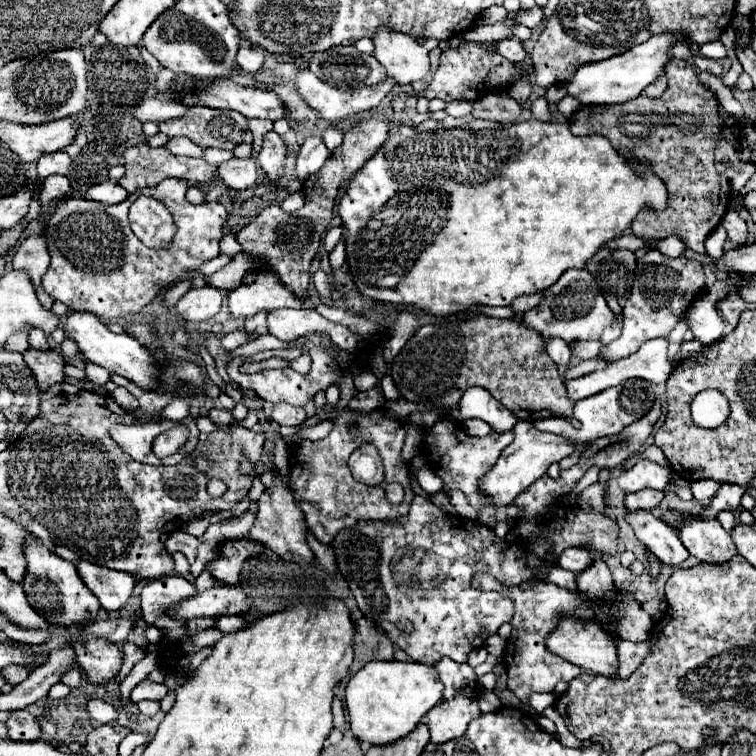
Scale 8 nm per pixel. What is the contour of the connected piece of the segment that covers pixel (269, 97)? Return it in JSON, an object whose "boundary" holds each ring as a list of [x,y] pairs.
{"boundary":[[[213,82],[199,98],[209,108],[225,108],[241,112],[245,118],[285,118],[287,106],[269,90],[245,90],[245,86],[233,86],[233,82]]]}

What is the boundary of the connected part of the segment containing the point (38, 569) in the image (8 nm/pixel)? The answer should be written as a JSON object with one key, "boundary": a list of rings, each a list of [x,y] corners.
{"boundary":[[[31,540],[25,546],[27,556],[27,576],[23,580],[23,590],[29,604],[53,626],[73,626],[83,622],[93,622],[101,612],[99,600],[89,592],[89,588],[79,580],[77,568],[73,562],[59,558],[49,552],[41,542]]]}

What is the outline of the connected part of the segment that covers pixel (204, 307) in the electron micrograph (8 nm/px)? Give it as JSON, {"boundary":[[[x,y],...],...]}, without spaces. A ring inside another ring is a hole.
{"boundary":[[[213,286],[191,288],[175,306],[181,322],[205,322],[213,318],[223,302],[225,290]]]}

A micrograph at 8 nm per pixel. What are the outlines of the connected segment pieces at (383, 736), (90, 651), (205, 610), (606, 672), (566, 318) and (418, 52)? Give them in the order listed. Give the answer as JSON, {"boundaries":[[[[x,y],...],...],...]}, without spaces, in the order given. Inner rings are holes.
{"boundaries":[[[[367,662],[347,684],[345,690],[345,702],[349,712],[349,726],[353,736],[359,742],[369,742],[371,746],[387,746],[401,738],[405,738],[409,732],[413,732],[419,724],[419,720],[443,698],[443,686],[437,678],[435,666],[425,666],[417,662]]],[[[89,638],[89,642],[77,644],[77,664],[91,684],[101,686],[111,682],[121,670],[121,650],[103,638]]],[[[215,584],[211,590],[181,602],[181,606],[171,612],[175,618],[199,618],[199,616],[241,616],[253,610],[251,598],[241,592],[237,586],[221,586]]],[[[565,614],[565,618],[561,618],[561,622],[557,624],[557,628],[545,638],[545,646],[561,656],[563,660],[579,666],[581,670],[589,670],[593,674],[601,674],[601,676],[615,676],[617,672],[617,646],[613,644],[613,640],[603,632],[603,628],[597,622],[591,620],[581,620],[577,618],[577,614]]],[[[585,268],[567,270],[553,288],[543,292],[541,306],[525,312],[523,316],[523,326],[537,330],[545,342],[559,336],[567,344],[575,340],[599,340],[601,332],[615,322],[617,322],[615,314],[609,310],[595,278]]],[[[379,26],[373,38],[375,52],[373,56],[383,64],[389,76],[397,80],[397,84],[411,84],[415,80],[423,80],[429,72],[429,50],[433,42],[417,42],[415,38],[391,30],[389,26]]]]}

